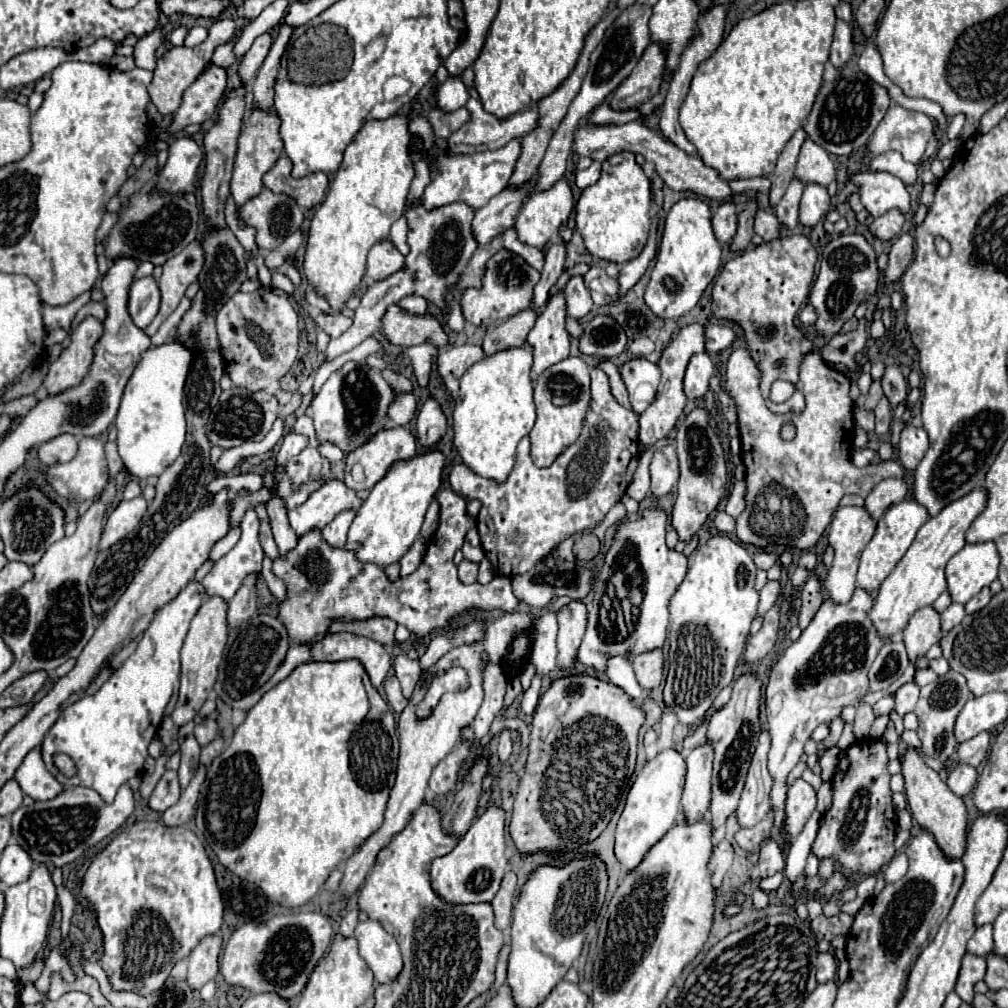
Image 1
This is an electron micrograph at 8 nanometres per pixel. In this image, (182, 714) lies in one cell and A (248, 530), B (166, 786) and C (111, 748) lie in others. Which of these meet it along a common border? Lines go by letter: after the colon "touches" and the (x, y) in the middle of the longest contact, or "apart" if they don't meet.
A: touches (220, 596)
B: apart
C: touches (185, 638)

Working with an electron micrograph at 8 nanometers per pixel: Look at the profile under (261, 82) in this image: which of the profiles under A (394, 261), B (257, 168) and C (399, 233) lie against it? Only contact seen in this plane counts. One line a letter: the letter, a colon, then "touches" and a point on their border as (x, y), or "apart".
A: apart
B: touches (261, 107)
C: apart

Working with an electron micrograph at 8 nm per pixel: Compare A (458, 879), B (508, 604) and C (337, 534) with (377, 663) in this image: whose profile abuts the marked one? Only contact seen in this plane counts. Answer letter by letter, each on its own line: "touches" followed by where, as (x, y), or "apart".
A: apart
B: touches (321, 639)
C: apart

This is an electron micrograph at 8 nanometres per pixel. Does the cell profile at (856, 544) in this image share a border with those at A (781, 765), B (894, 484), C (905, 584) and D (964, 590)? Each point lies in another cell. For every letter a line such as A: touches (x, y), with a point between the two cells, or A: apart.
A: touches (839, 602)
B: touches (869, 513)
C: apart
D: apart

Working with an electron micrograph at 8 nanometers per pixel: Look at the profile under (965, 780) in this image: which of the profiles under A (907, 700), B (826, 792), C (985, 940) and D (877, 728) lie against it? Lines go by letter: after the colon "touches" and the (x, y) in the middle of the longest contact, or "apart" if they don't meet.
A: apart
B: apart
C: apart
D: apart

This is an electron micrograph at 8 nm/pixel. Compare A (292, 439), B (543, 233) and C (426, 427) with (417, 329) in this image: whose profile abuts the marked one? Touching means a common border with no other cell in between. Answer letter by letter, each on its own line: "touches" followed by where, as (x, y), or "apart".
A: apart
B: apart
C: apart

